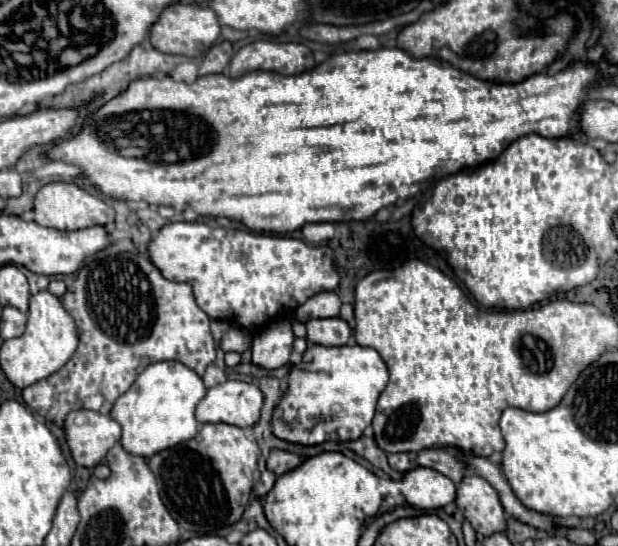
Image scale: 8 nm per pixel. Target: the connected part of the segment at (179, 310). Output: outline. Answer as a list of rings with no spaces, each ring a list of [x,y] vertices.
[[[119,253],[87,263],[77,273],[67,293],[61,297],[61,303],[77,323],[79,347],[65,367],[61,367],[51,377],[41,379],[23,389],[23,401],[27,403],[27,407],[47,421],[51,419],[59,427],[63,425],[63,417],[69,411],[81,407],[99,413],[109,413],[115,399],[133,385],[139,371],[143,371],[149,363],[181,361],[183,365],[193,369],[199,377],[203,377],[205,369],[211,363],[215,363],[217,347],[211,337],[209,317],[197,305],[193,287],[189,283],[167,281],[161,275],[161,271],[153,265],[147,253]]]

